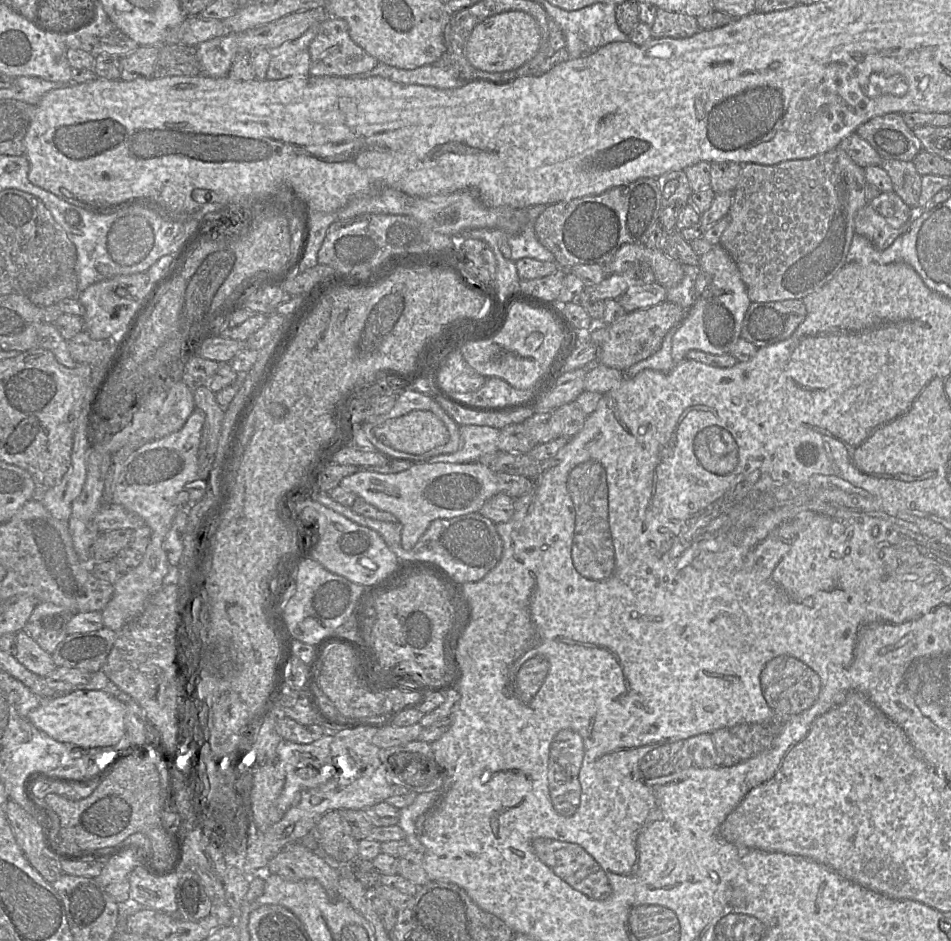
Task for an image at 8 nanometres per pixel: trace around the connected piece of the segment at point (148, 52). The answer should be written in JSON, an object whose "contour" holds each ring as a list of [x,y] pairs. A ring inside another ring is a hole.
{"contour":[[[139,46],[121,57],[120,79],[132,81],[137,78],[151,78],[159,56],[159,48],[160,46]]]}

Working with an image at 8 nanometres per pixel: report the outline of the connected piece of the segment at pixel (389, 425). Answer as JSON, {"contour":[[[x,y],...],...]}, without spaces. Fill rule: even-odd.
{"contour":[[[414,410],[387,420],[373,429],[373,436],[397,451],[421,455],[449,441],[444,423],[432,412]]]}

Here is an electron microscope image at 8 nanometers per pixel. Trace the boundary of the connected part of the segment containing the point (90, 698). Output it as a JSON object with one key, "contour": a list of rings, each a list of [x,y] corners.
{"contour":[[[77,690],[44,701],[28,714],[30,722],[54,740],[83,749],[115,746],[125,736],[125,705],[98,690]]]}

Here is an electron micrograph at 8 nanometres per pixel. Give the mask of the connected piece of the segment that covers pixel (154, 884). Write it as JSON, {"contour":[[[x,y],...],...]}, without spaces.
{"contour":[[[137,865],[128,878],[130,899],[146,909],[177,914],[176,887],[185,871],[186,867],[180,865],[174,874],[155,876]]]}

